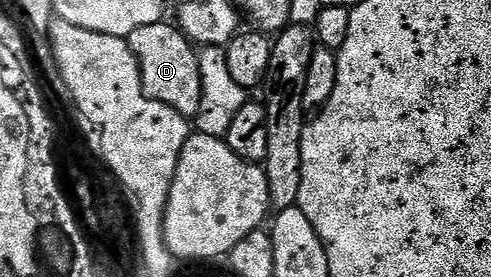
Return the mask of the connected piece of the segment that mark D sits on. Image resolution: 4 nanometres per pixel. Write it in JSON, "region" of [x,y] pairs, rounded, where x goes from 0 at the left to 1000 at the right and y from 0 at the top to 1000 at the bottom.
{"region":[[[328,79],[289,94],[257,134],[269,191],[285,227],[289,310],[308,361],[330,368],[363,412],[397,426],[411,383],[411,264],[405,249],[401,177],[356,83]]]}

